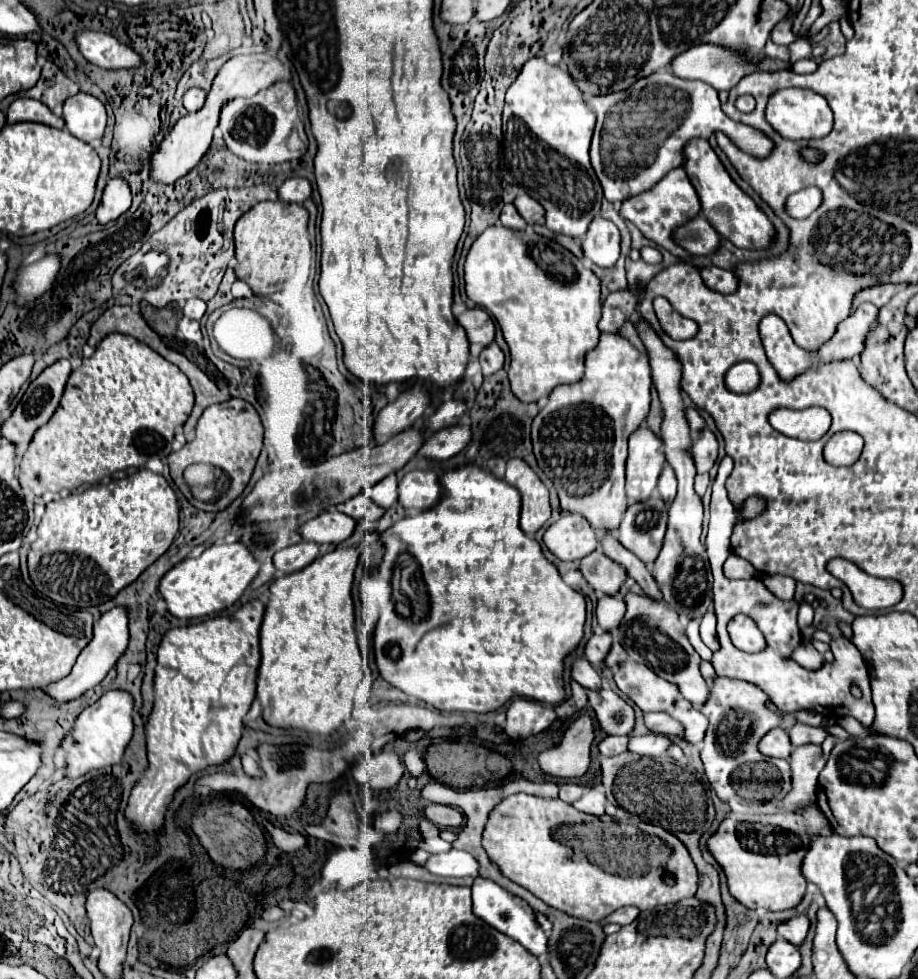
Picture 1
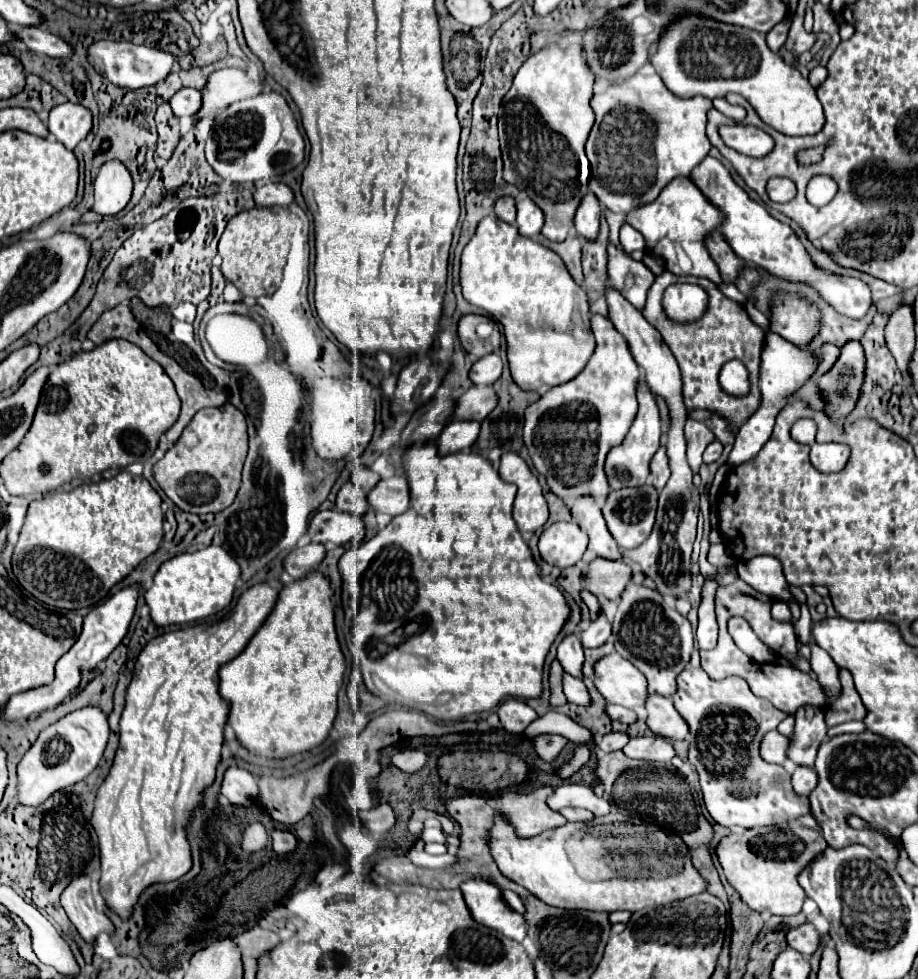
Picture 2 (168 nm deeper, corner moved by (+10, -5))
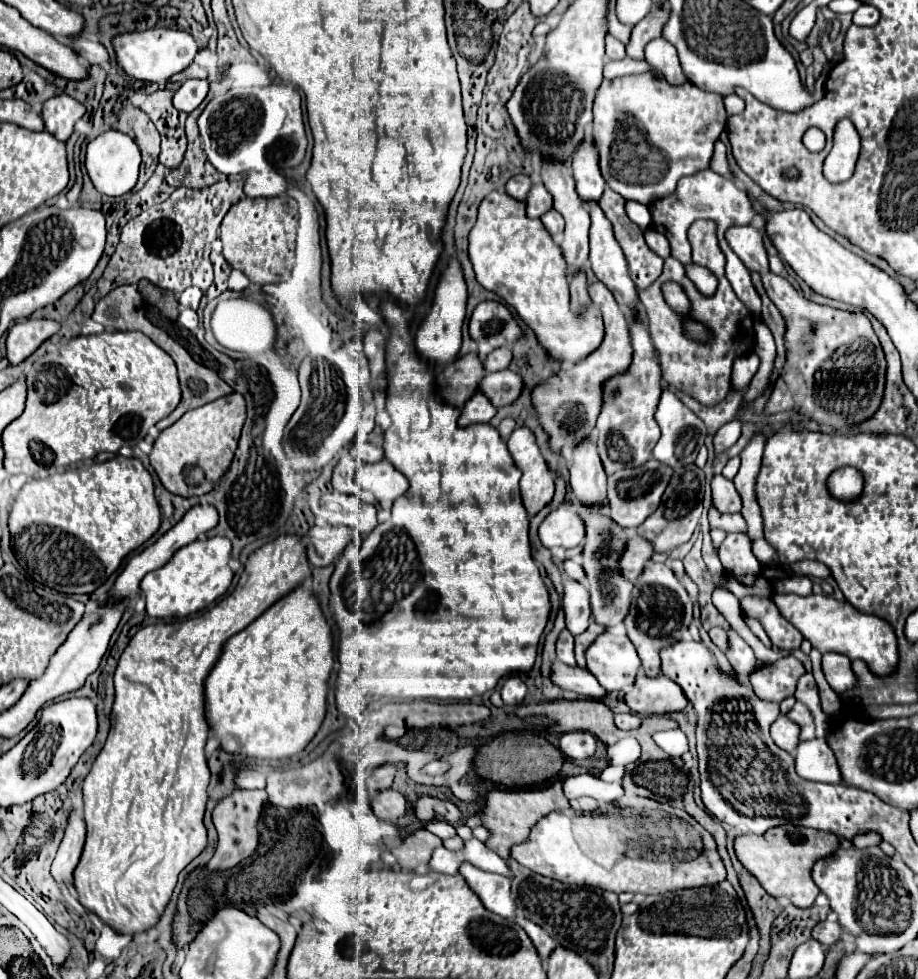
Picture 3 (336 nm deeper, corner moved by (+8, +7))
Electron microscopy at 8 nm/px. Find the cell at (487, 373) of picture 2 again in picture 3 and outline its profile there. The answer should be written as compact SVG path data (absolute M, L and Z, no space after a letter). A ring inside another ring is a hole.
M500 347L486 357L486 371L502 371L510 365L510 361L512 361L512 349Z

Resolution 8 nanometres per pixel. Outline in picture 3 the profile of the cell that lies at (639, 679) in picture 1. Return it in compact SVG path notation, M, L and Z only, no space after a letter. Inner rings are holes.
M604 631L586 649L586 667L606 691L622 691L634 685L640 657L626 635Z

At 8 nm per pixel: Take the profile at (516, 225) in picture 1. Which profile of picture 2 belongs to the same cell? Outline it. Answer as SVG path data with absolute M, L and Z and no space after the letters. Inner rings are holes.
M500 197L494 205L494 213L500 221L514 225L514 217L516 217L516 207L514 207L514 199L512 197Z

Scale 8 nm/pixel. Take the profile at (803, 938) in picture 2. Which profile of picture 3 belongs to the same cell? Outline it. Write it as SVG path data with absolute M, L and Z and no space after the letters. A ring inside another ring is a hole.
M824 921L824 923L818 923L818 925L814 927L812 937L814 937L814 939L818 939L820 943L824 943L826 947L830 947L830 945L834 945L834 943L838 943L838 941L840 941L842 931L844 931L844 929L842 929L838 923Z

